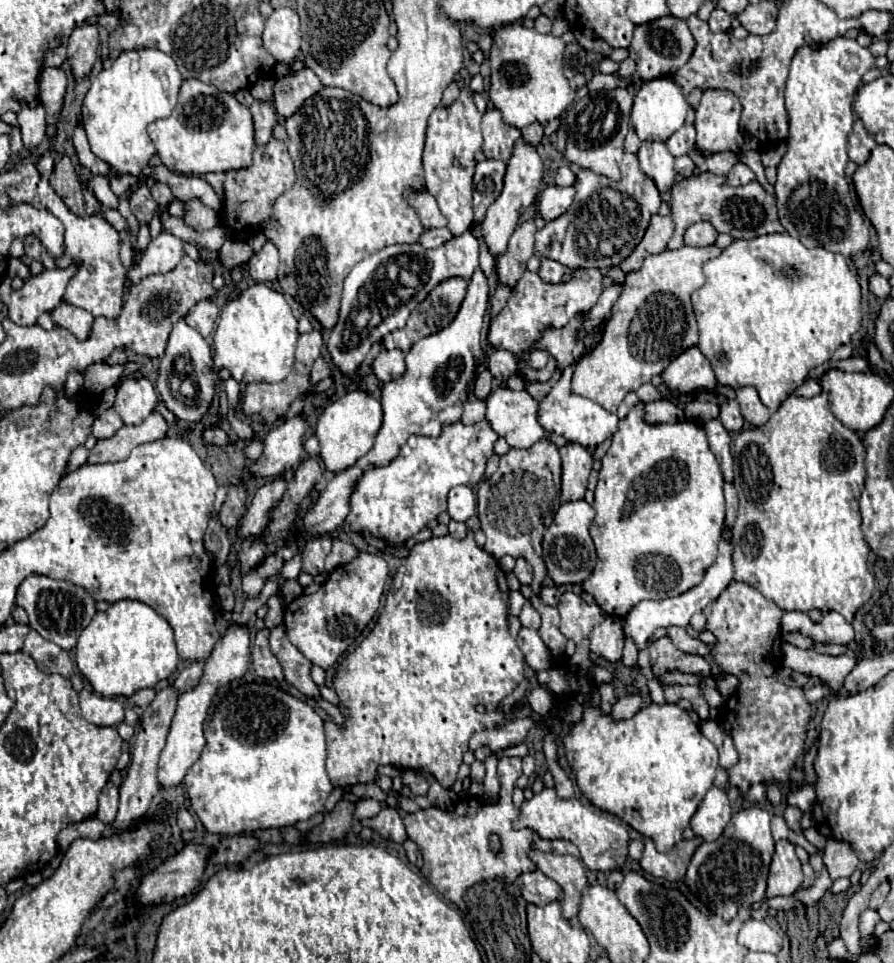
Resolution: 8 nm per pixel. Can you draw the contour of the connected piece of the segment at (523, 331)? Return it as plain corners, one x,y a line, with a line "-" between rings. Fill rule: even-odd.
579,268
573,272
573,278
565,284
547,284
539,278
539,274
525,272
521,280
515,284
511,298
507,300
507,306
491,320
487,340
495,348
509,350
513,354
521,354
521,350
527,350
539,336
543,336
543,330
549,326
565,326
577,312
589,312
599,292
603,292
601,284
601,270
599,268

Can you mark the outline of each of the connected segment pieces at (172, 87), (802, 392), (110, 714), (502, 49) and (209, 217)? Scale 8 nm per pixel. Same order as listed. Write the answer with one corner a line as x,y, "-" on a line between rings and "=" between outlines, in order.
139,48
121,52
111,68
105,68
93,80
83,100
83,128
97,158
111,164
117,174
141,174
141,166
155,154
147,136
147,124
171,116
183,78
171,56
157,48
=
812,379
806,381
805,384
797,388
794,394
800,397
810,398
819,394
821,391
820,380
=
81,690
79,700
81,700
83,718
95,726
117,726
123,721
124,706
116,698
=
507,24
493,34
493,46
489,54
491,62
491,102
503,112
503,120
515,128
525,128
533,122
549,122
557,118
565,108
571,108
581,96
594,94
597,90
612,90
627,86
627,80
617,74
593,74
581,90
573,90
563,76
561,58
565,44
575,42
573,32
555,38
551,34
539,34
523,24
=
191,198
185,202
185,216
183,216
185,224
203,232
203,230
209,230
209,228
215,228
217,222
219,222
219,216
217,216
217,210
205,206
199,198

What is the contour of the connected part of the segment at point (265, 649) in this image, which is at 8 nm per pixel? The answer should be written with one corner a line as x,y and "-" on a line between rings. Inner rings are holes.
257,634
255,640
255,648
253,648
253,668
255,672
266,681
276,680
278,682
284,679
284,673
281,672
281,666
277,662
277,658
271,654
269,644
267,644
267,636

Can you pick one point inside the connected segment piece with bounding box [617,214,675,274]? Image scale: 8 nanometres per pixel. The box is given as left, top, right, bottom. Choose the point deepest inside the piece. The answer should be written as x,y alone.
655,240

